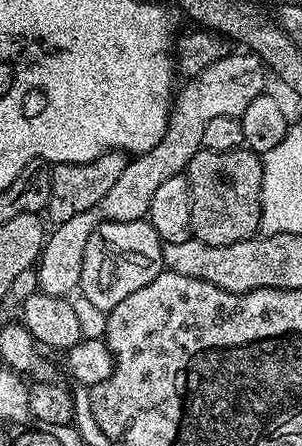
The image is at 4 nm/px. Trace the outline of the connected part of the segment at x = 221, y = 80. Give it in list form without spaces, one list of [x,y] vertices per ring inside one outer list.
[[[248,50],[219,58],[212,66],[207,66],[203,74],[192,77],[185,89],[176,93],[169,114],[169,125],[159,142],[149,152],[134,155],[126,163],[123,174],[119,174],[119,182],[107,190],[107,194],[91,210],[83,210],[83,214],[75,214],[75,218],[67,218],[67,222],[57,224],[41,249],[39,263],[36,265],[37,287],[47,294],[68,297],[78,291],[83,274],[83,250],[87,246],[87,238],[93,231],[107,220],[131,222],[143,220],[149,215],[151,198],[155,190],[167,178],[182,175],[188,169],[191,158],[200,152],[203,126],[211,122],[211,118],[220,116],[242,117],[247,106],[258,103],[265,88],[267,69],[260,56],[254,56]]]

